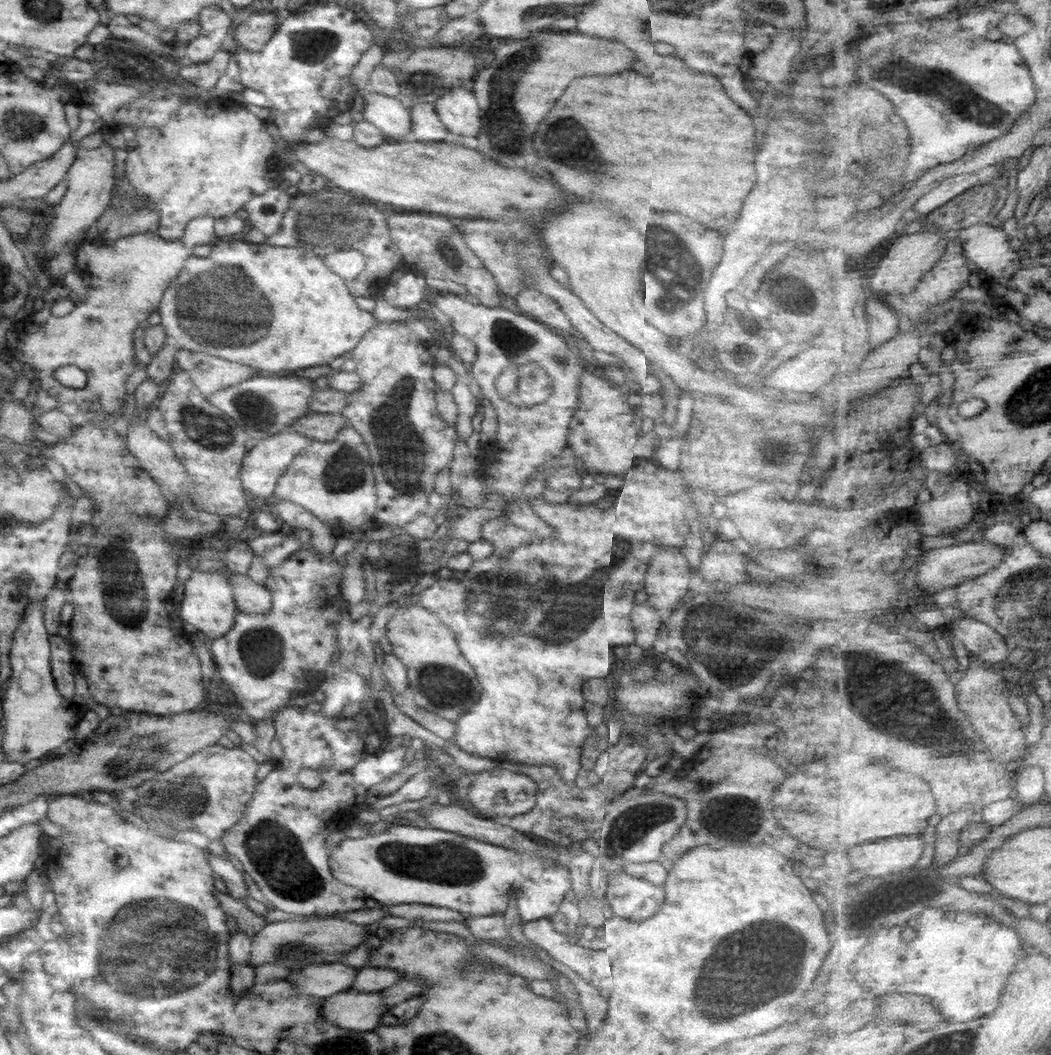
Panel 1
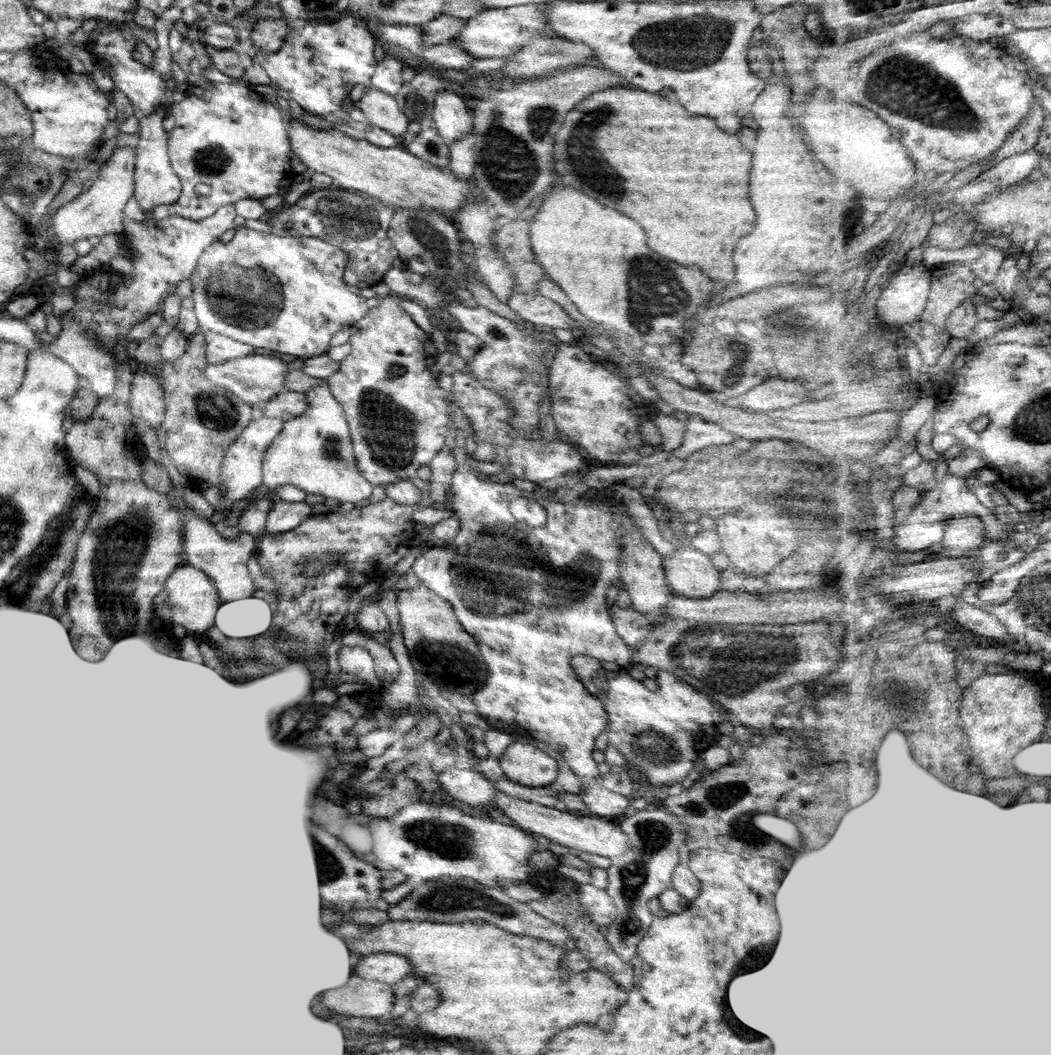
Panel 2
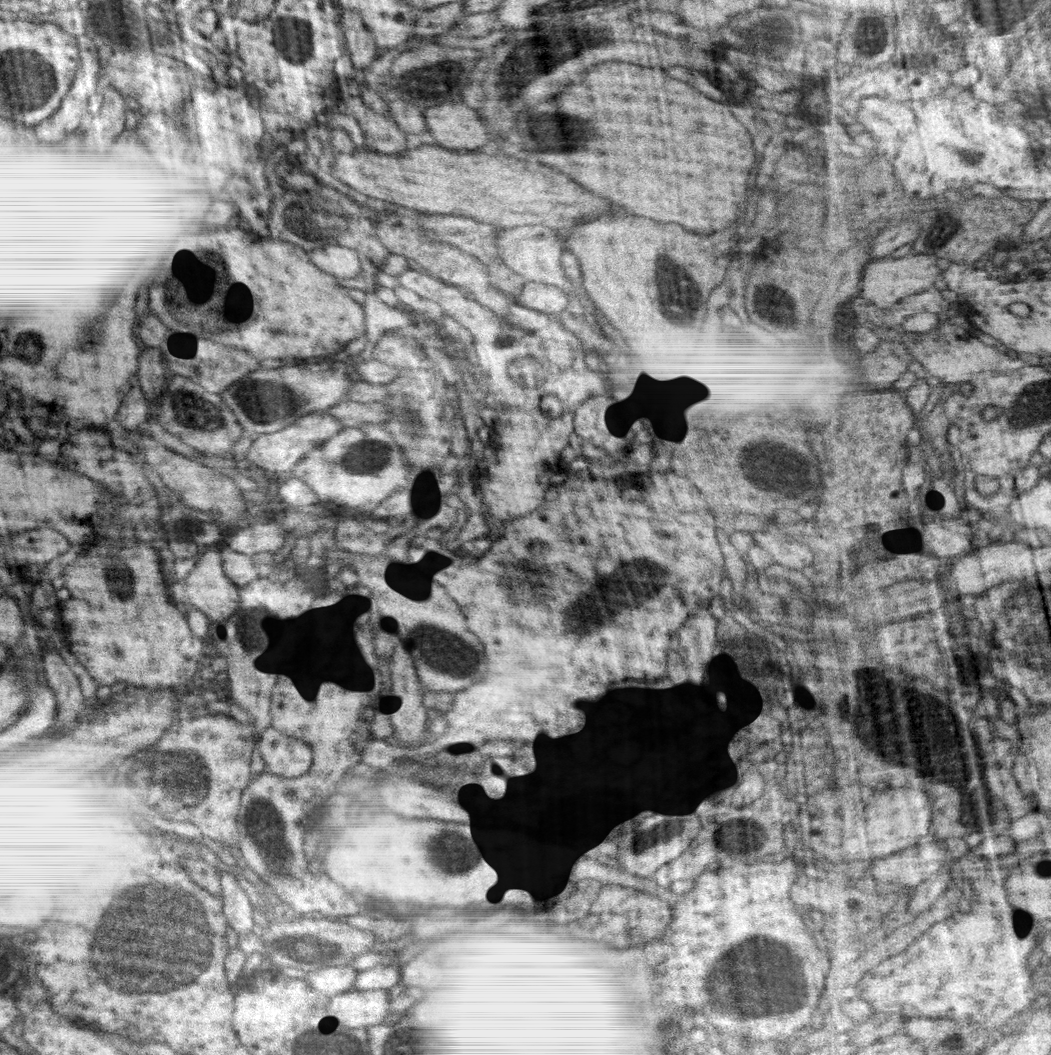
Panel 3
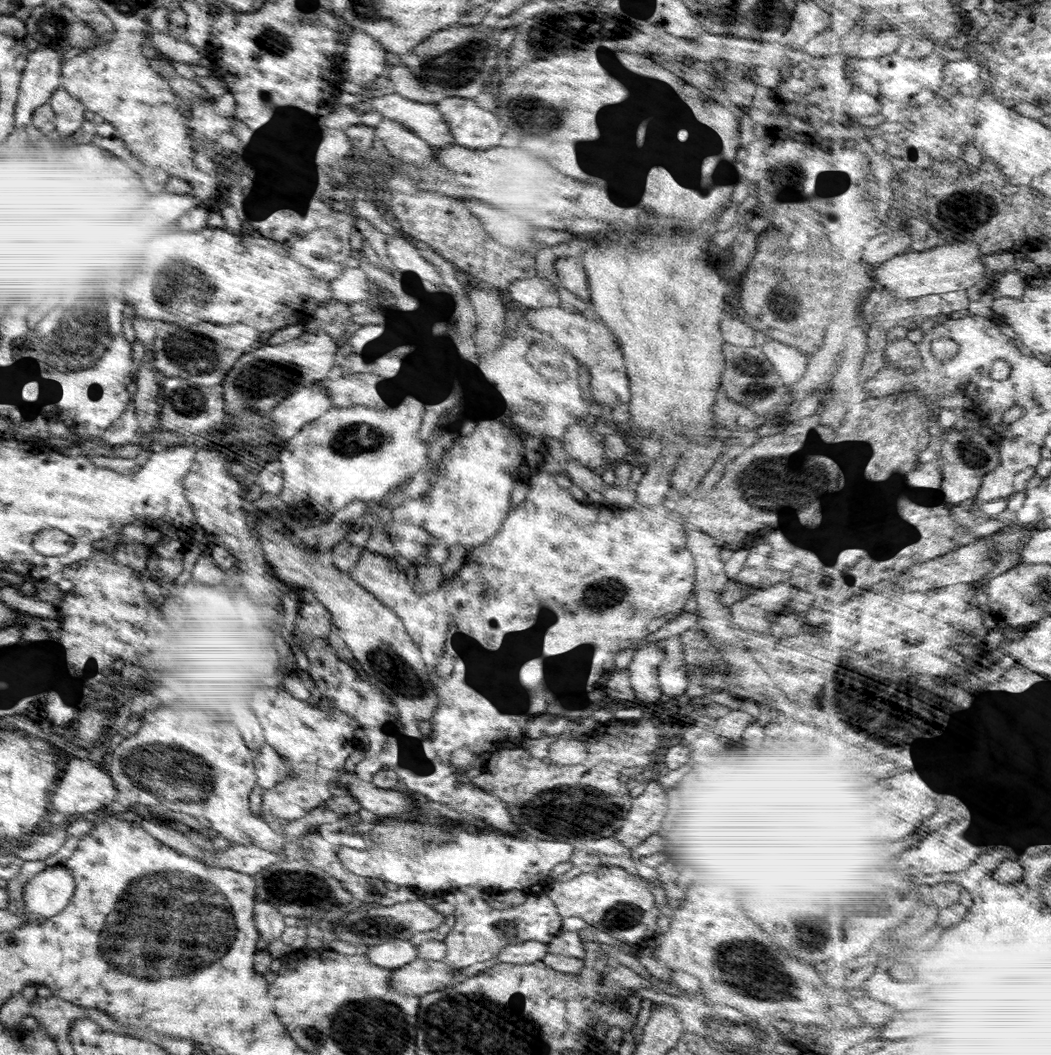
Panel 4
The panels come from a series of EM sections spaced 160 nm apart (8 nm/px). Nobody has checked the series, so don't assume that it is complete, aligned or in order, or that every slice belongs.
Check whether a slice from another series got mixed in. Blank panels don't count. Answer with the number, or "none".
none

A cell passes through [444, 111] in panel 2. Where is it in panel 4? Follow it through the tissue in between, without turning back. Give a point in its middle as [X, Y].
[474, 128]

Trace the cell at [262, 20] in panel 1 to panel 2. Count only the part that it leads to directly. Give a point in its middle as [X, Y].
[267, 36]

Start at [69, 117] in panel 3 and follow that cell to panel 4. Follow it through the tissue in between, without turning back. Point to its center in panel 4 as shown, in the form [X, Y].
[41, 77]

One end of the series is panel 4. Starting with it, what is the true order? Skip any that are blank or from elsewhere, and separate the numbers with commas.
4, 3, 1, 2

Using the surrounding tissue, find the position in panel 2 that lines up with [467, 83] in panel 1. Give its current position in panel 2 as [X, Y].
[471, 100]

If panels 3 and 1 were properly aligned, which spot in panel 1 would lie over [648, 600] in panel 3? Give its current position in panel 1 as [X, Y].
[618, 570]

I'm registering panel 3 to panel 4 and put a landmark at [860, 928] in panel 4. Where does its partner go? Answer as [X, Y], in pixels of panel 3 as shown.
[861, 930]

